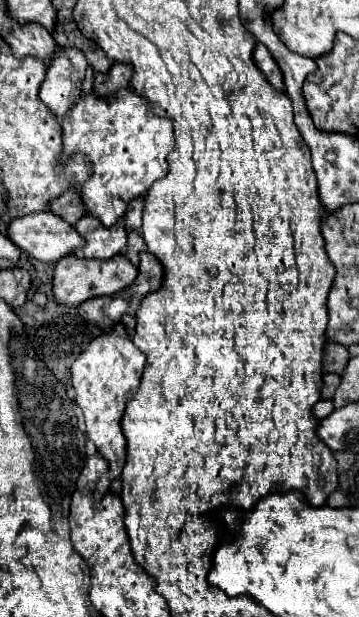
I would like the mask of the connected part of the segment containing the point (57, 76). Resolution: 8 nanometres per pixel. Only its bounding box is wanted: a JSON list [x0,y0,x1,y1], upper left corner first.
[39,46,87,116]

